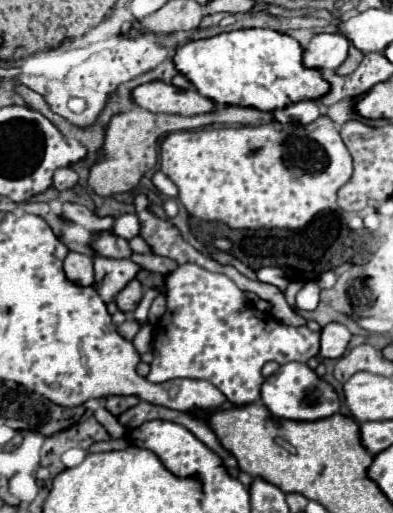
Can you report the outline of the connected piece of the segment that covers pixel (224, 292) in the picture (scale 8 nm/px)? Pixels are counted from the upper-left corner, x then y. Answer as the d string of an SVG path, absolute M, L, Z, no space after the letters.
M183 264L171 272L165 280L167 286L167 312L157 324L155 350L149 380L165 382L173 378L197 378L207 380L219 388L227 402L233 406L245 406L259 402L259 388L263 384L261 368L265 362L307 362L311 356L319 354L319 332L311 332L307 326L285 326L277 322L269 312L261 312L247 304L243 292L225 274L209 272L197 264Z

